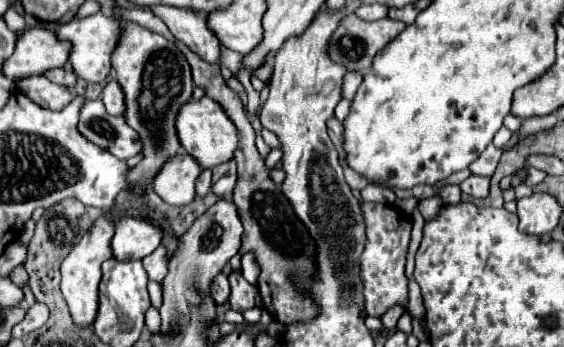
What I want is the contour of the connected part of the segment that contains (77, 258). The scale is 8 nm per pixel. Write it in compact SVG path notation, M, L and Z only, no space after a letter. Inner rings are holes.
M98 219L94 227L80 239L80 243L70 251L62 263L62 295L68 303L70 315L78 327L92 327L94 315L98 313L98 283L100 283L100 265L112 257L110 239L114 235L114 225L108 219Z

